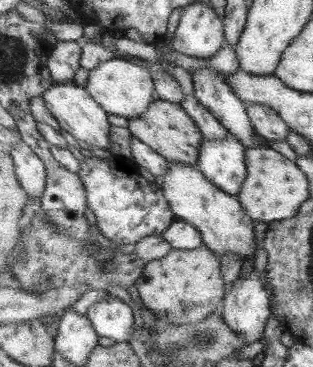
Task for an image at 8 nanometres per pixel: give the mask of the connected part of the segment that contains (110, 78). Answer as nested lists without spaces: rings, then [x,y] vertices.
[[[121,58],[104,62],[97,69],[90,71],[86,88],[109,114],[123,116],[128,121],[150,109],[150,104],[154,102],[153,92],[156,92],[154,76],[149,69],[136,60],[127,61]]]

